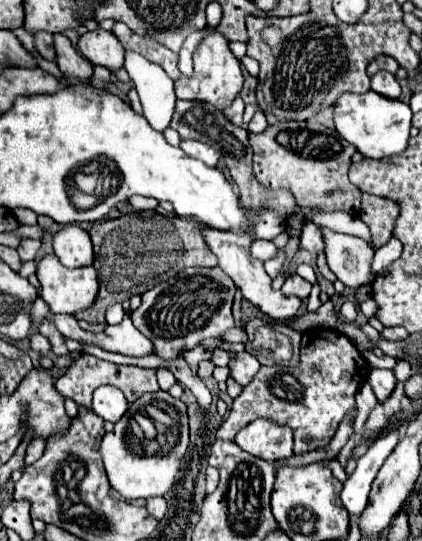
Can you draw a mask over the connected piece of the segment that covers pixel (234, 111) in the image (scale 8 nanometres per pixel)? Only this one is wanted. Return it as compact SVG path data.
M235 98L235 102L233 102L227 110L223 110L223 114L225 114L235 126L241 126L241 124L243 124L243 108L245 108L243 100L241 100L241 98Z

